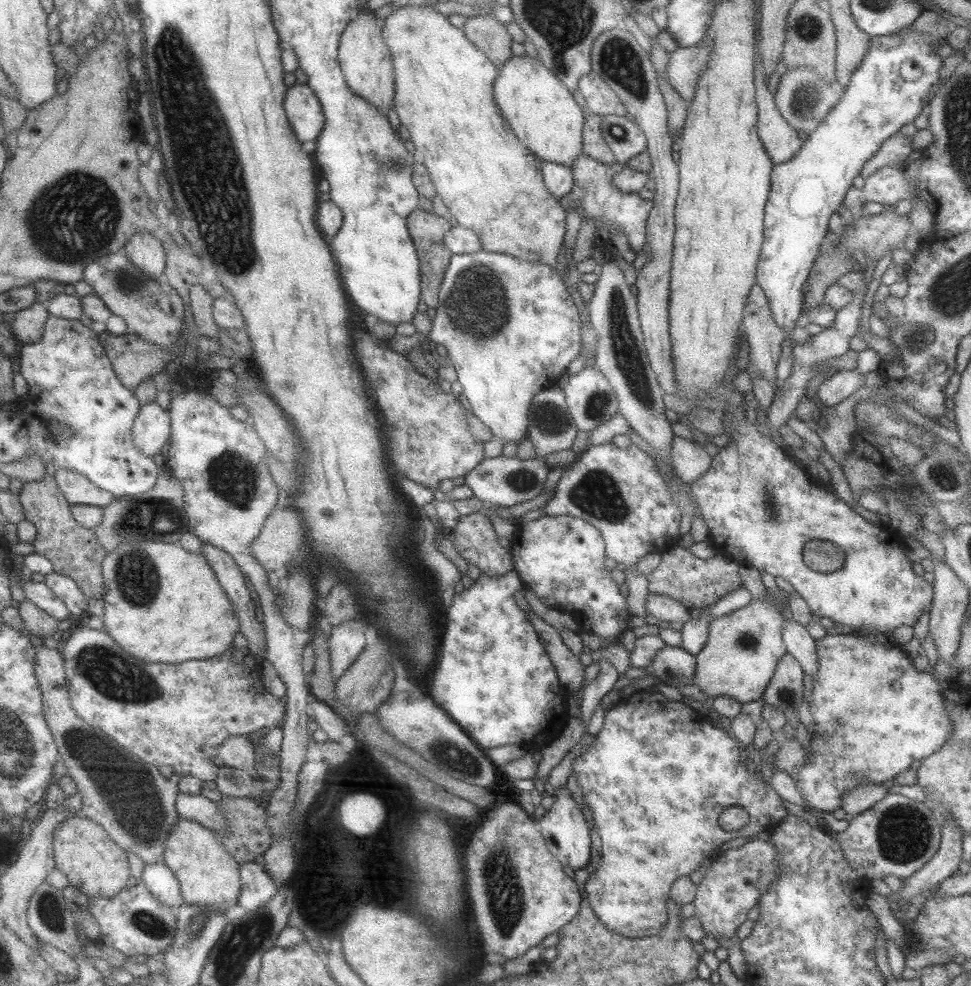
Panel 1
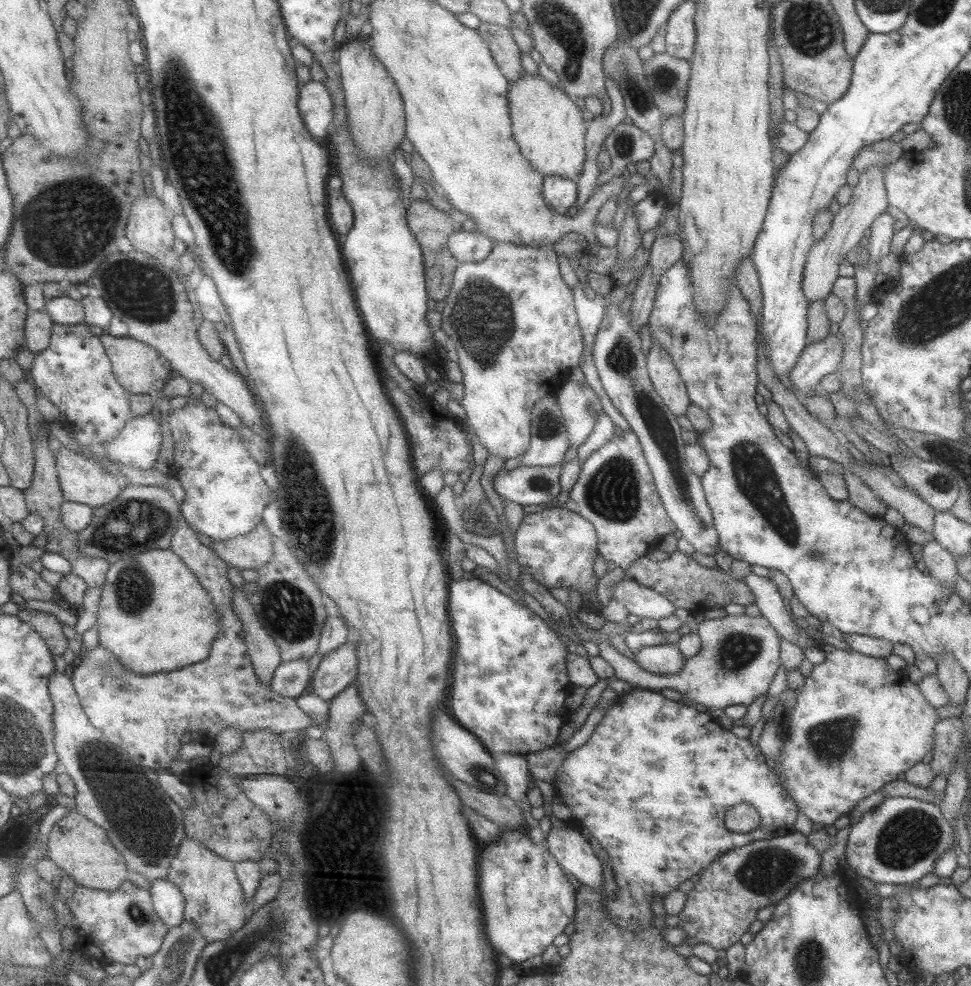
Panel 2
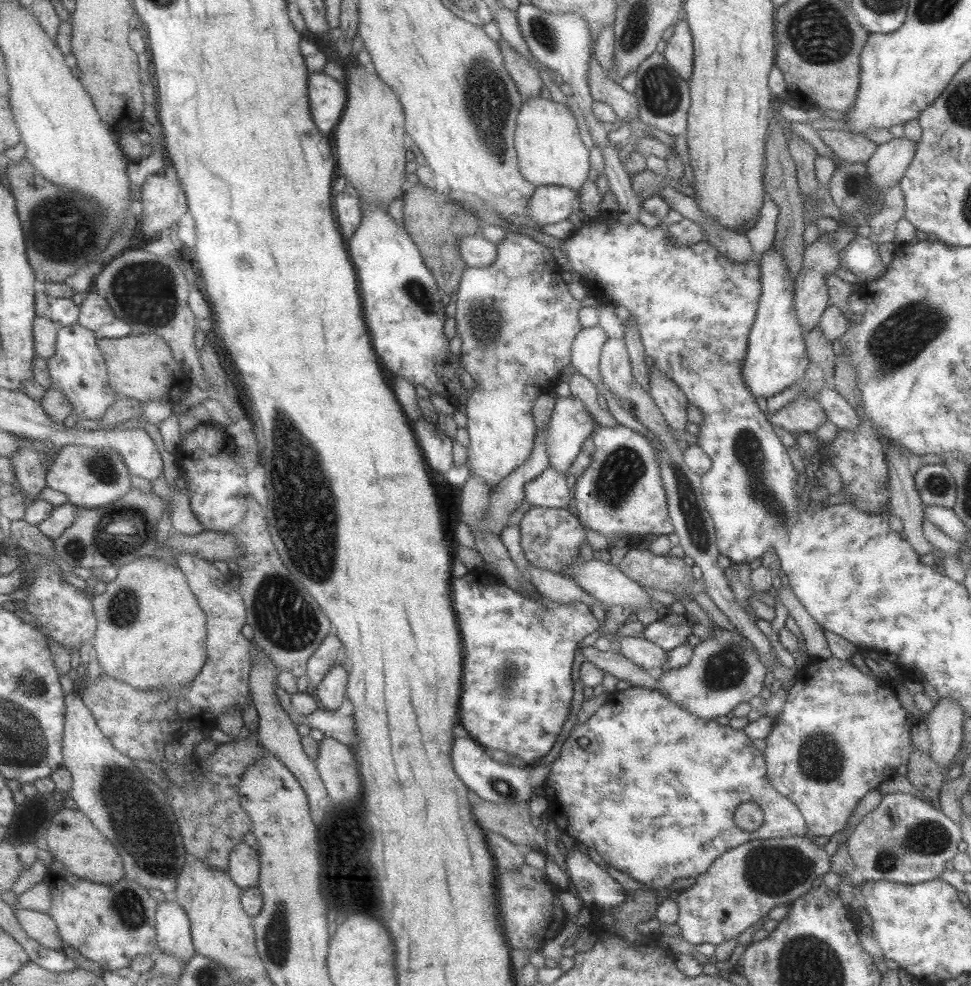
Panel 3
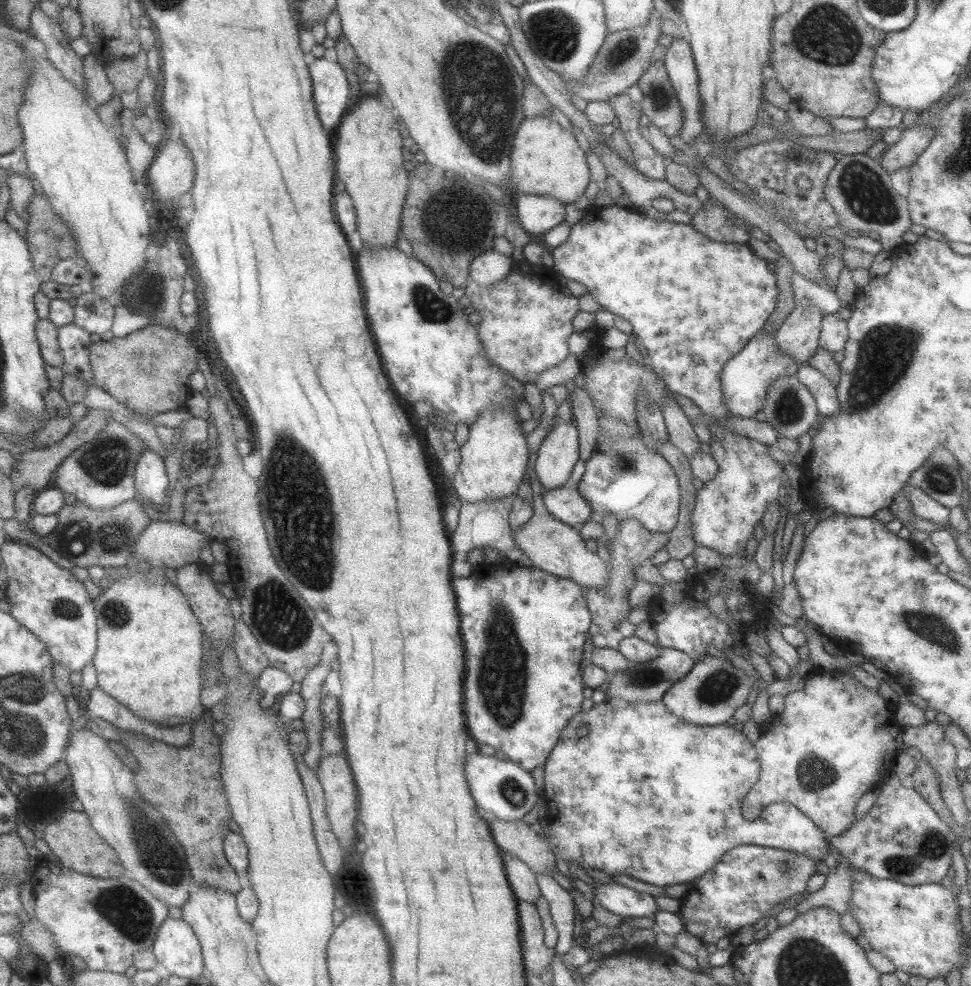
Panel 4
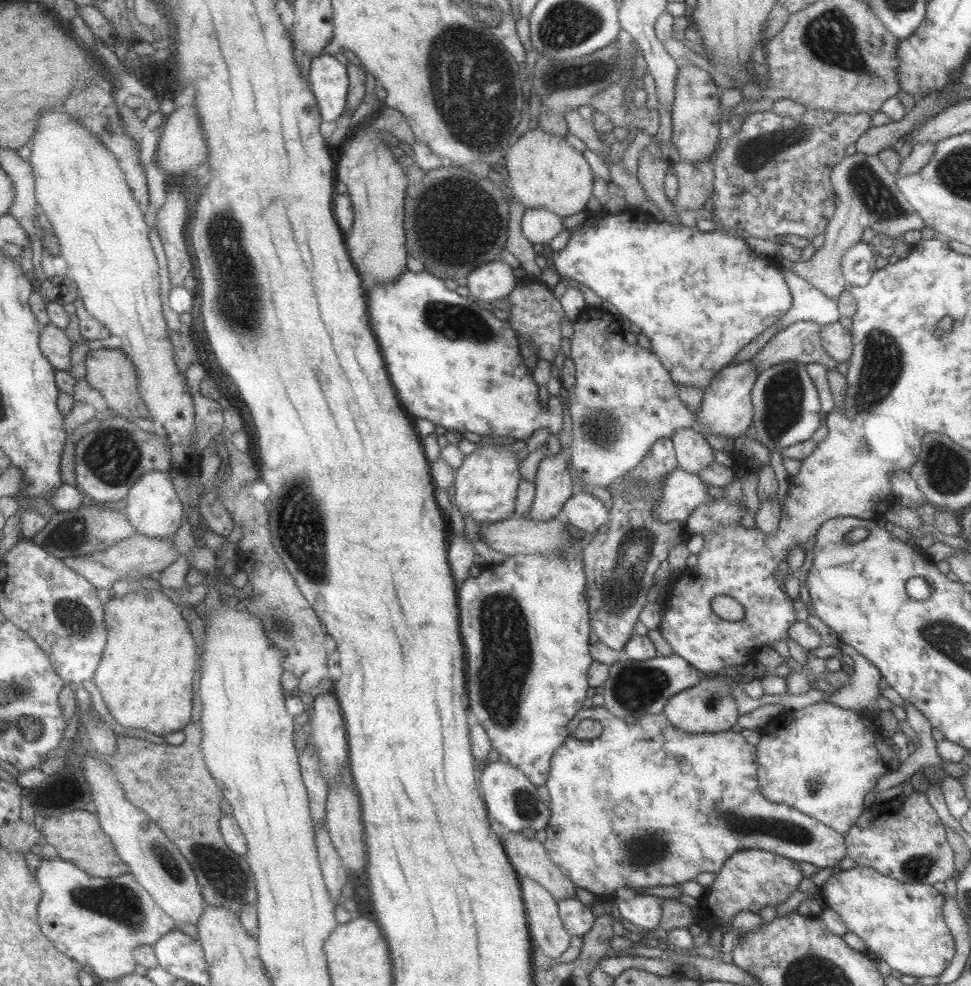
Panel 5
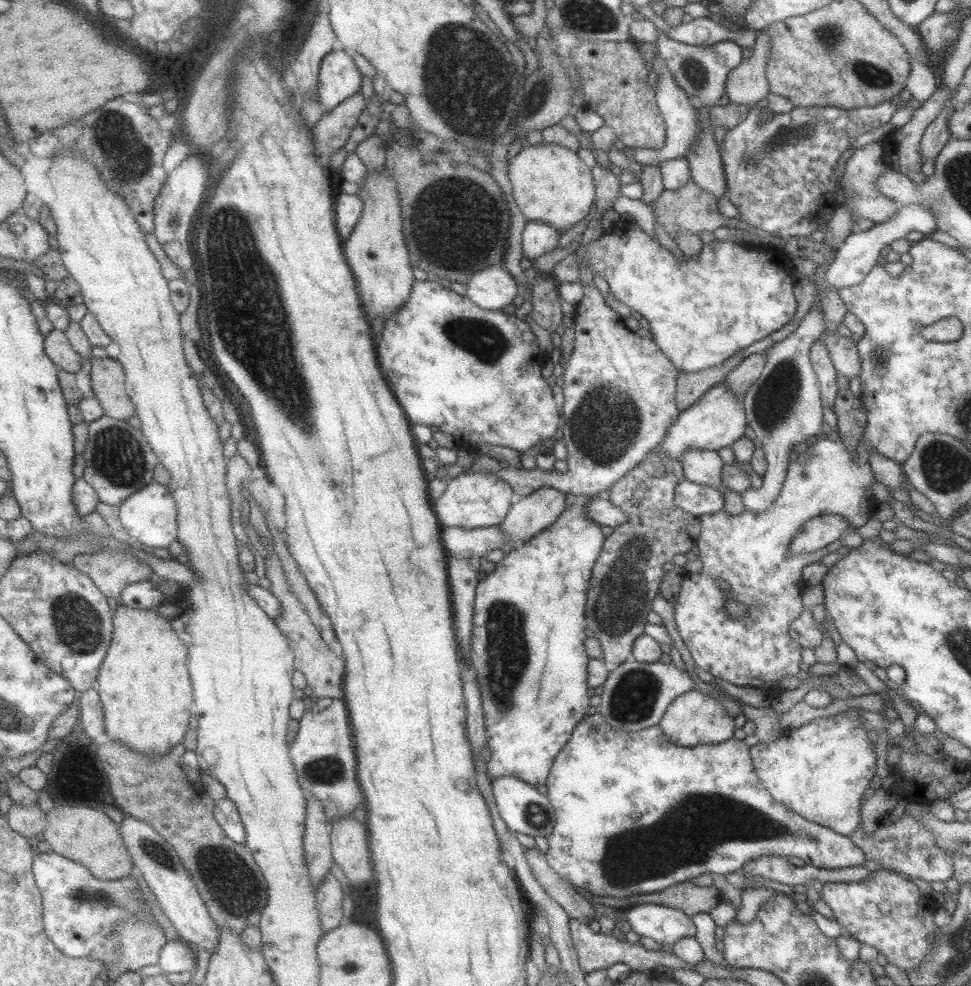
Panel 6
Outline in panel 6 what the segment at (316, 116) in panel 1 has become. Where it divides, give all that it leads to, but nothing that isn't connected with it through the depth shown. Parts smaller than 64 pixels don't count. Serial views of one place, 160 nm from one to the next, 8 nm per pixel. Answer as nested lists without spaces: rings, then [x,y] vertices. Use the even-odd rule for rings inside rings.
[[[346,51],[328,52],[321,60],[316,98],[322,112],[333,110],[342,100],[359,91],[361,79],[356,64]]]

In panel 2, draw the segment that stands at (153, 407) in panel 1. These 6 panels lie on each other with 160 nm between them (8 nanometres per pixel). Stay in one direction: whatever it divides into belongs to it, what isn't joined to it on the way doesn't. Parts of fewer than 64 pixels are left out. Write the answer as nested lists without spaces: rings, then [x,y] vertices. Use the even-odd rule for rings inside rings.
[[[149,412],[127,419],[116,439],[106,444],[106,451],[115,463],[137,470],[149,470],[157,459],[159,446],[161,427]]]

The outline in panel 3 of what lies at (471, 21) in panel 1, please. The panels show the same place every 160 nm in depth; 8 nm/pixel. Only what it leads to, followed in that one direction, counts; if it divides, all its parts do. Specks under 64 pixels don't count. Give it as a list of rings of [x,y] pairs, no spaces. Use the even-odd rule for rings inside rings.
[[[502,37],[496,43],[506,71],[513,79],[522,100],[539,95],[539,90],[543,88],[543,84],[536,68],[525,57],[519,55]]]

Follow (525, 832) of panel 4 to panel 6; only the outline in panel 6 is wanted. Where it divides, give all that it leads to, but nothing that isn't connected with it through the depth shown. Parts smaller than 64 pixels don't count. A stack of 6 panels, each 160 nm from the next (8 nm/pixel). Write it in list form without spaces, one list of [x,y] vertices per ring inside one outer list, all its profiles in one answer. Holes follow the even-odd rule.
[[[533,847],[526,848],[524,852],[531,875],[535,877],[549,898],[566,912],[568,918],[576,918],[588,923],[595,914],[590,900],[549,868],[546,855],[541,850]]]

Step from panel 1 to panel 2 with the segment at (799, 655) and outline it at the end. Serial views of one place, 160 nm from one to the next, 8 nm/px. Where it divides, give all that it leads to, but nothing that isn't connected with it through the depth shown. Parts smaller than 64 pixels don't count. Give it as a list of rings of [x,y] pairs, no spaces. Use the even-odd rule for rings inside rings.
[[[749,573],[742,578],[745,584],[752,590],[754,604],[759,613],[775,629],[780,639],[797,645],[797,628],[791,623],[791,618],[783,606],[783,600],[775,587],[775,583],[769,578],[759,577]]]

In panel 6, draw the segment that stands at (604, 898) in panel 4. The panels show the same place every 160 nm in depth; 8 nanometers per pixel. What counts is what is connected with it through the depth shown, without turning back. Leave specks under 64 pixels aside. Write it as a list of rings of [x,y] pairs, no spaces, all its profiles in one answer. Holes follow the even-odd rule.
[[[659,904],[632,905],[624,909],[625,920],[633,932],[647,936],[657,944],[675,944],[683,937],[694,937],[696,926],[691,916],[678,908]]]

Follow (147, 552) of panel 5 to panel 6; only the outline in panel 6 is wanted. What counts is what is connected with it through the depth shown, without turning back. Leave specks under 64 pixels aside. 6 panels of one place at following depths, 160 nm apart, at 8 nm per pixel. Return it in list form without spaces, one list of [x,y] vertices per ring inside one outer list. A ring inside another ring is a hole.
[[[97,551],[78,554],[71,564],[86,574],[105,598],[117,600],[122,588],[130,582],[148,580],[152,575],[151,567],[140,561],[129,551]]]

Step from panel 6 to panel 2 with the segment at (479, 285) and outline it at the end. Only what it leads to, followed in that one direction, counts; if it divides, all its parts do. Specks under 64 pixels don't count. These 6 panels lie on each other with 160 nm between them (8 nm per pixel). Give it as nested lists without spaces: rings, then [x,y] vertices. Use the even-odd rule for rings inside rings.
[[[477,230],[451,233],[446,240],[448,251],[459,263],[483,260],[492,249],[492,242]]]

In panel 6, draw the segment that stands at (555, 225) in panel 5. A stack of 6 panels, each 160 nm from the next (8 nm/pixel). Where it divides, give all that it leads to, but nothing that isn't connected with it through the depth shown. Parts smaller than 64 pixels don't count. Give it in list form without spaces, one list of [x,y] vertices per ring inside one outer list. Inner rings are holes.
[[[526,220],[522,230],[522,256],[532,262],[559,246],[557,229],[540,220]]]

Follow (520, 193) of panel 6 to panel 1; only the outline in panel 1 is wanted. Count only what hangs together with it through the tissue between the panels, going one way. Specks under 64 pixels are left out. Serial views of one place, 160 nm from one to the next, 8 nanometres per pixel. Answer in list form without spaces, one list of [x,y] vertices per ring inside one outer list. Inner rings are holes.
[[[511,55],[493,79],[495,104],[513,135],[525,148],[542,161],[570,166],[582,154],[583,113],[570,90],[544,67],[538,57]]]

